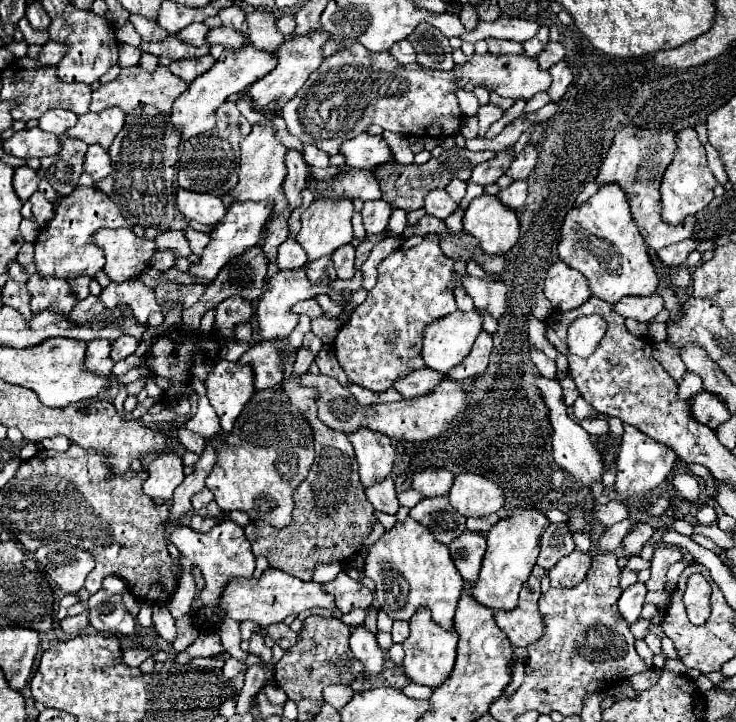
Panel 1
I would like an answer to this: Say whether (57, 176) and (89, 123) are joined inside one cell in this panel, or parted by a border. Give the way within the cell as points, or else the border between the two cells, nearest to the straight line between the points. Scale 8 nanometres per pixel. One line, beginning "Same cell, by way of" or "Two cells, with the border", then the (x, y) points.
Two cells, with the border (65, 135), (69, 136), (70, 138), (81, 140), (82, 142), (85, 142), (87, 145), (89, 145)

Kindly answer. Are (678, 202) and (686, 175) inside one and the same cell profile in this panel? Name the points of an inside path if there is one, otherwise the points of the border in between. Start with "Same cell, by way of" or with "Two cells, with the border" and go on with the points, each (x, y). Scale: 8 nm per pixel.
Same cell, by way of (683, 189)

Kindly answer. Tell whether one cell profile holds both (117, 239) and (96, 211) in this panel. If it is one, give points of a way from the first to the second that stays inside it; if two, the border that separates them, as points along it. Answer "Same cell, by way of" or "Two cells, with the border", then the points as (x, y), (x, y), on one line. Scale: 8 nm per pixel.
Two cells, with the border (105, 270), (107, 260), (106, 256), (104, 256), (104, 251), (91, 241), (94, 232), (102, 228), (112, 228), (113, 230), (118, 228), (132, 229)

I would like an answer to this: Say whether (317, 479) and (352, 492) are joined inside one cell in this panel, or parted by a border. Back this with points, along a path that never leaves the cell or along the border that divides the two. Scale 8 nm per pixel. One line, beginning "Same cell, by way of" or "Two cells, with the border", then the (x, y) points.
Same cell, by way of (335, 481)

